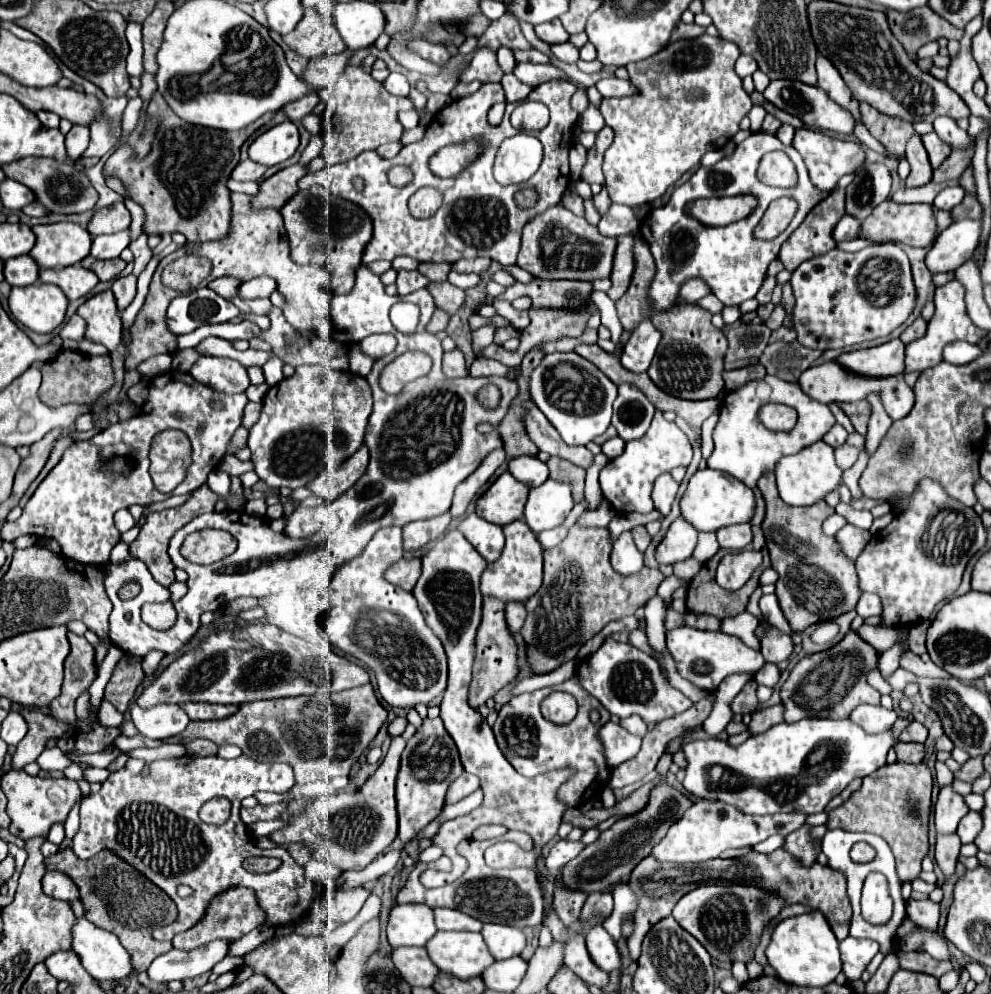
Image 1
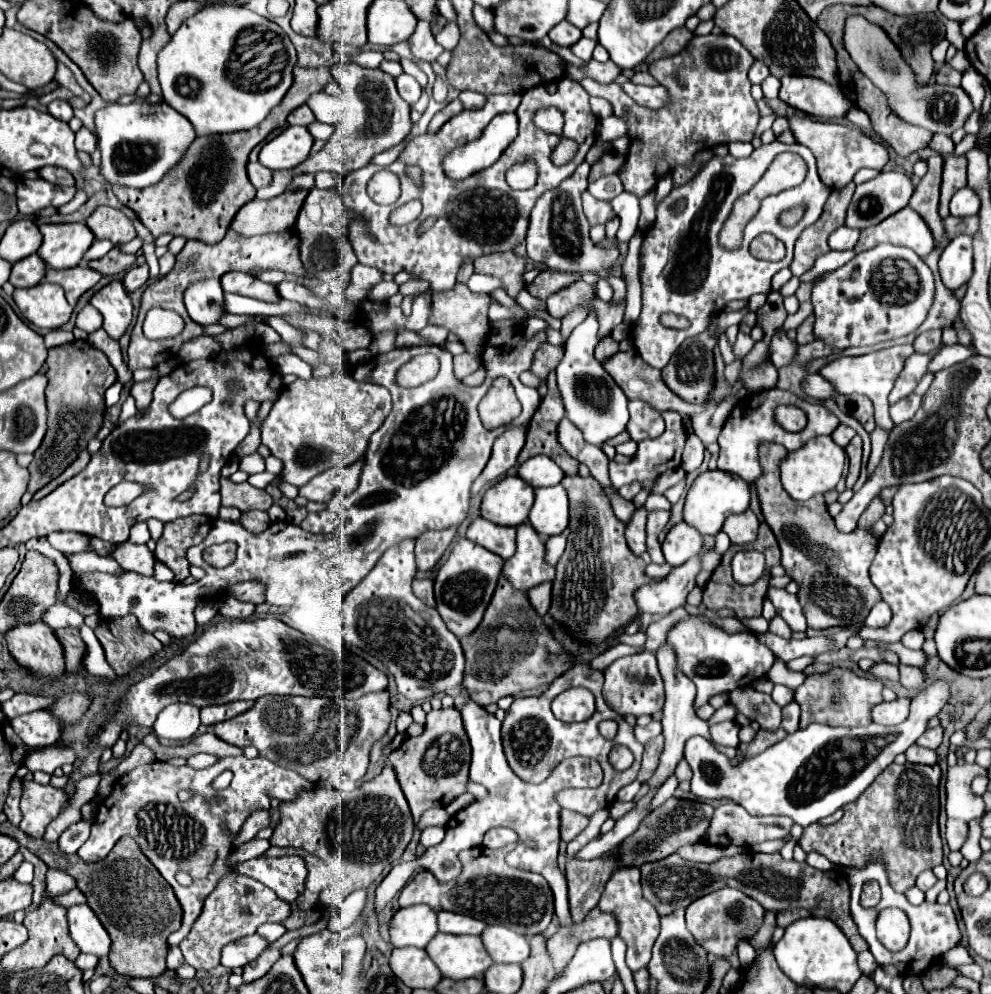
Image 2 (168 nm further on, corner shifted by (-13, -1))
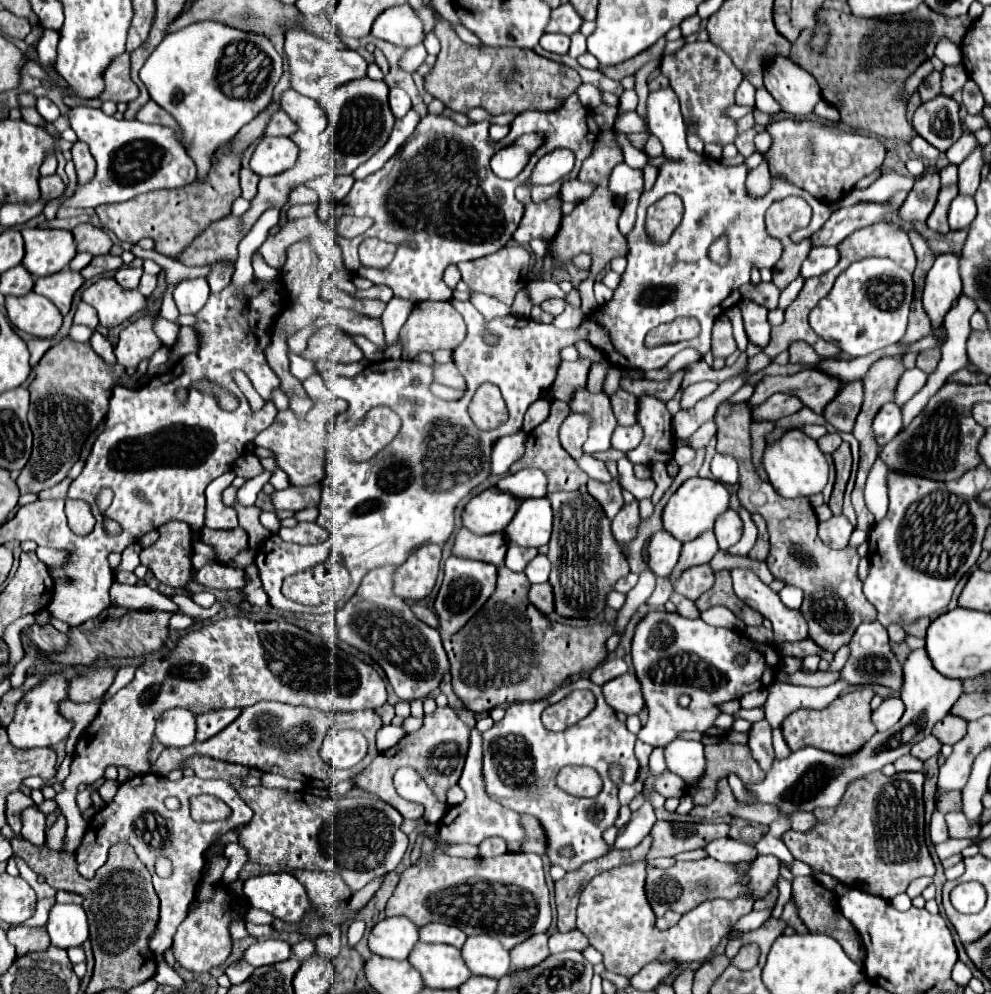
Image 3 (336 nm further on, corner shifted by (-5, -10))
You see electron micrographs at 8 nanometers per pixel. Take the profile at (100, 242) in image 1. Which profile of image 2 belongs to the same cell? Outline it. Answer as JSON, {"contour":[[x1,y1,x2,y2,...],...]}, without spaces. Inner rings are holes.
{"contour":[[106,239,104,241,94,241,92,243,92,247,84,253,84,263,88,263,88,261,92,261,92,259,100,259,100,257,104,257,106,253,108,253,108,249,112,249,114,245,112,243,108,243]]}

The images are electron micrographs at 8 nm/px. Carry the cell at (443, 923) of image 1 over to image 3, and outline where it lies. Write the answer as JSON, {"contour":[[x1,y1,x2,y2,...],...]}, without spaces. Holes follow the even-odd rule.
{"contour":[[432,922,420,928,420,942,432,942,432,944,452,944,456,948,460,948,466,942,466,934,450,924,442,924,442,922]]}

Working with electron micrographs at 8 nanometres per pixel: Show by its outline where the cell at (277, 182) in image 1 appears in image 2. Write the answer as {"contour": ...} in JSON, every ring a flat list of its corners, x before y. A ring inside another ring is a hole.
{"contour":[[308,191,282,193,268,201,252,199,236,213,230,227,232,231,240,235,262,235,262,233,288,231,296,223,296,217,306,199,306,193]]}

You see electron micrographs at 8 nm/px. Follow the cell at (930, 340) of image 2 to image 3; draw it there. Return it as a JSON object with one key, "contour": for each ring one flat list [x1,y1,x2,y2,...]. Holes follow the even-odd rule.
{"contour":[[938,348,924,350,924,352,920,352,918,358,916,358,916,366,918,366,920,370,928,372,928,374,938,366,938,362,940,362,940,350,938,350]]}

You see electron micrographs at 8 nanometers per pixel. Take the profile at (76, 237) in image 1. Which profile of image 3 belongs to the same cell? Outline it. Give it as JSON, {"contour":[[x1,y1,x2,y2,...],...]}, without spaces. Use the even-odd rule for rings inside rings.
{"contour":[[24,228,26,256,22,266,34,276,50,276,68,268,70,260,76,256,76,242,68,230,44,230,44,228]]}

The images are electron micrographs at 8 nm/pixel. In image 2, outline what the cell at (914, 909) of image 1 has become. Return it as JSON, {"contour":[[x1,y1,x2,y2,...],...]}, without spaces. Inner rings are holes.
{"contour":[[960,945,960,947,954,947,952,951,948,951,948,955,944,955,942,963,944,963,944,965,948,965,948,967,960,967,960,965,972,963,972,957,970,957,970,955,968,955,968,951]]}

